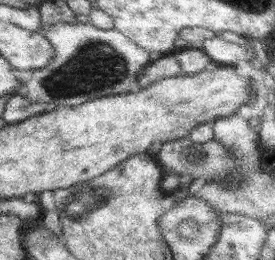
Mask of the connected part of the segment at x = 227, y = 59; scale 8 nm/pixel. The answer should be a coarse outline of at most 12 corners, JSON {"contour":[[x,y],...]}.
{"contour":[[214,37],[202,50],[212,63],[233,65],[252,61],[250,44],[236,44]]}

